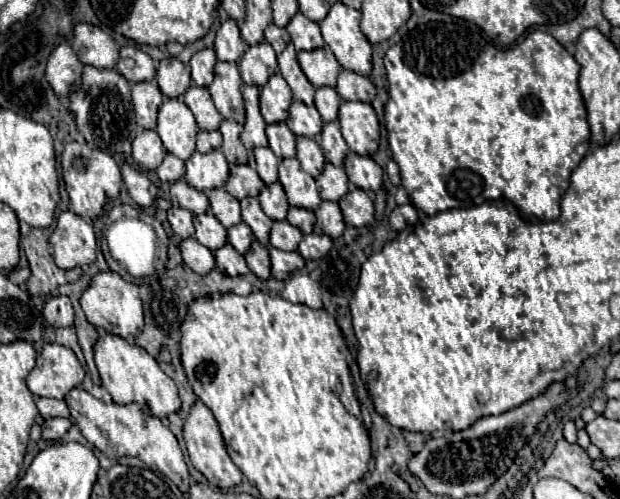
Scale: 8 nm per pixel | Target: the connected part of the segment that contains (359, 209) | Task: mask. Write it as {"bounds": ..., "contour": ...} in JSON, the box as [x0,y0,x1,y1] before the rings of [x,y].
{"bounds":[339,190,375,228],"contour":[[[349,190],[345,194],[345,198],[339,200],[339,206],[341,206],[341,212],[343,212],[343,218],[349,226],[355,226],[355,228],[363,228],[367,224],[373,222],[375,218],[375,208],[373,208],[373,202],[371,198],[363,192],[363,190]]]}

